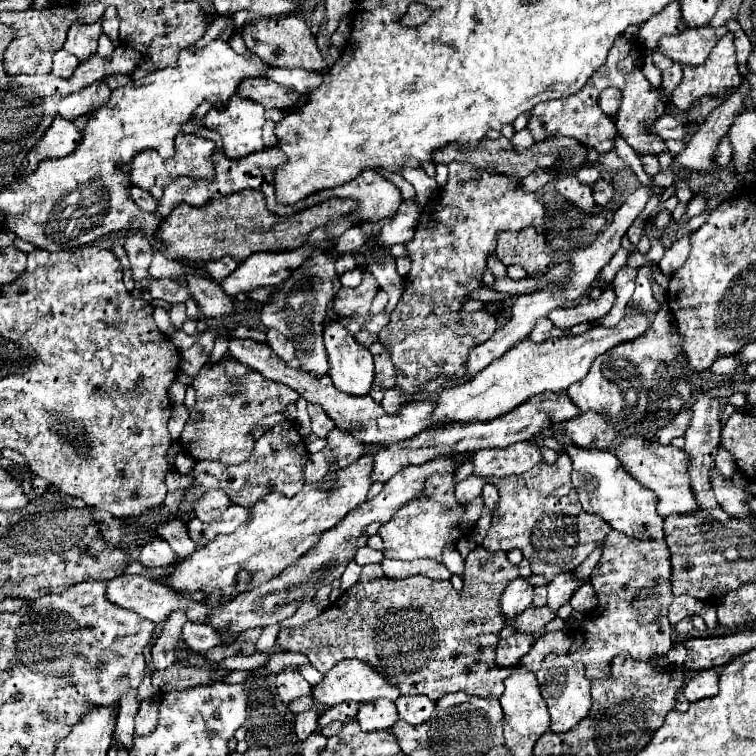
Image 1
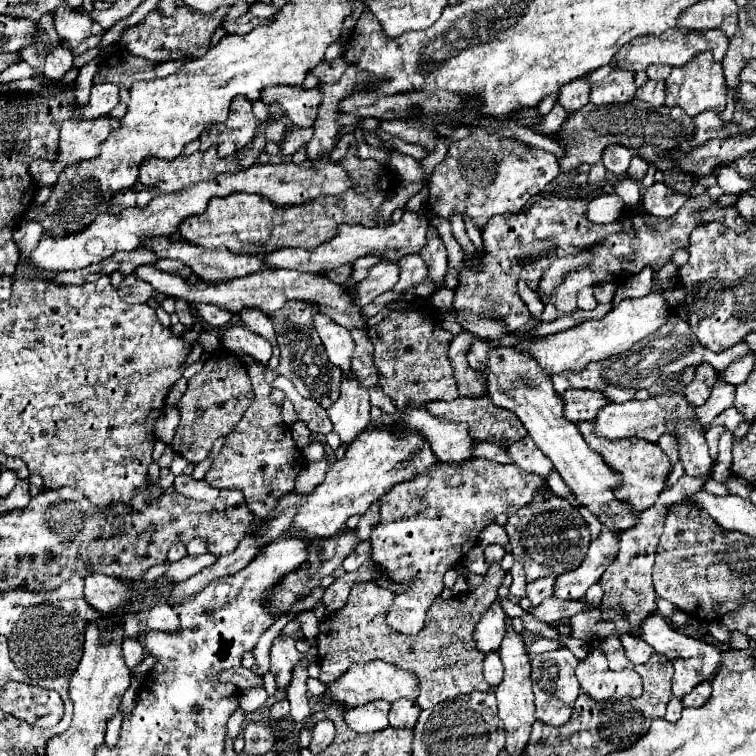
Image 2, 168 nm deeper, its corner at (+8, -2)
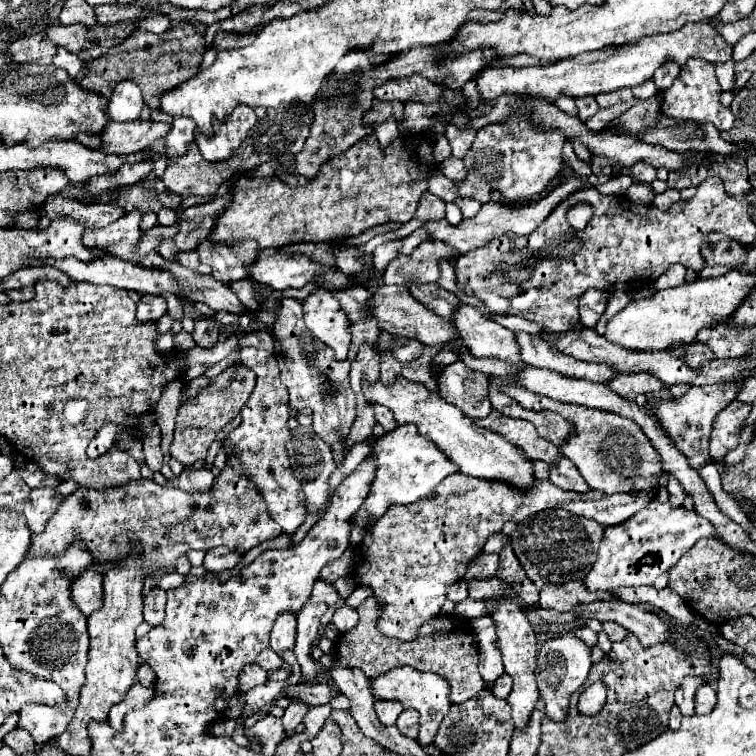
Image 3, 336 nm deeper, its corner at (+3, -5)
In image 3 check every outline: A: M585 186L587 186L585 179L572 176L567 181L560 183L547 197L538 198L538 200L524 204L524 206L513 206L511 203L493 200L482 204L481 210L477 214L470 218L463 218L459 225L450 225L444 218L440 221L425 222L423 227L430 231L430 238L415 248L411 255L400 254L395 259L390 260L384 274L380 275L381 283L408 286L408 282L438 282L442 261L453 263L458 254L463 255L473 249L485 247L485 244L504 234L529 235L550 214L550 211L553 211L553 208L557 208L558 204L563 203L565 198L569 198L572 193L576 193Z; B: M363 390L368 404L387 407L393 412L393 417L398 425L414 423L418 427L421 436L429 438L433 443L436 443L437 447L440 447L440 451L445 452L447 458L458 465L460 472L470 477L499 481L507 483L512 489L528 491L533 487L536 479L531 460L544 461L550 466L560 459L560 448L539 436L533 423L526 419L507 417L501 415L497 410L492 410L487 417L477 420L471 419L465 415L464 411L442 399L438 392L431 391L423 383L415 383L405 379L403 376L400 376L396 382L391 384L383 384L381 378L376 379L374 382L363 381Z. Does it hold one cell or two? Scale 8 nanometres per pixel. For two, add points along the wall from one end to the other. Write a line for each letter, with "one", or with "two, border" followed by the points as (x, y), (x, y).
A: two, border (430, 238), (443, 240), (458, 253)
B: two, border (475, 420), (476, 424), (499, 433), (518, 446), (531, 459)

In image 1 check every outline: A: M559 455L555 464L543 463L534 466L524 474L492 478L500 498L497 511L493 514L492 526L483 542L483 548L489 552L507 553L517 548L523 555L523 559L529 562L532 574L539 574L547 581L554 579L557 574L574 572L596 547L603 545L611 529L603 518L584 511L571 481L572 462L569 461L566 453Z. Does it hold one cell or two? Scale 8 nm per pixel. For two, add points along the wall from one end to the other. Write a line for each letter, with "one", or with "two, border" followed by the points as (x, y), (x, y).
A: one

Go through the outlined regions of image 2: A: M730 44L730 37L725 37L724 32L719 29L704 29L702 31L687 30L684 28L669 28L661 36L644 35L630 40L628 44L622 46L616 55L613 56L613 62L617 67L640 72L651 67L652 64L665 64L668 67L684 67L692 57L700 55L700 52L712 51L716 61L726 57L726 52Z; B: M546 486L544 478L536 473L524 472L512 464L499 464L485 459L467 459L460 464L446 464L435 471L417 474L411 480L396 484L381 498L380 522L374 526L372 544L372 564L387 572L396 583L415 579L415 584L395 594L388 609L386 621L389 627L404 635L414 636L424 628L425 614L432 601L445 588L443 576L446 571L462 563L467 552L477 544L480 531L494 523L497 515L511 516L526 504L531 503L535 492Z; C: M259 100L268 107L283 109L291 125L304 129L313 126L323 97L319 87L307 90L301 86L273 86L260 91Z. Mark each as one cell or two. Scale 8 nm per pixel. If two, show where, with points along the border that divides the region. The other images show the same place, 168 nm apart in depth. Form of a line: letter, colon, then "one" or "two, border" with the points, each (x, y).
A: one
B: one
C: one

